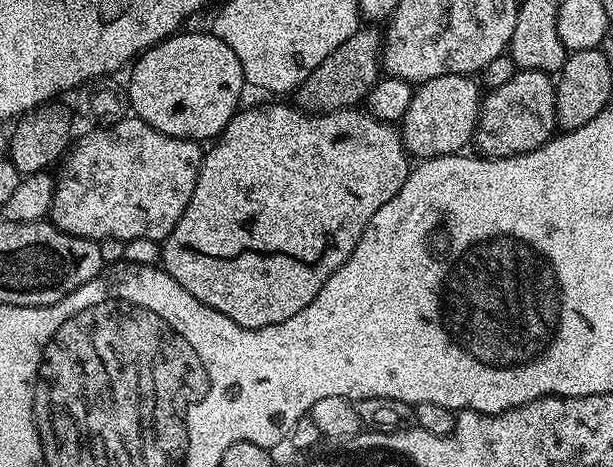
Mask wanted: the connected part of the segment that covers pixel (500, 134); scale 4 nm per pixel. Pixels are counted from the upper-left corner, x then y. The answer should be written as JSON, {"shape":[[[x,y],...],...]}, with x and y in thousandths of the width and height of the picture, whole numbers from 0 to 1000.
{"shape":[[[856,148],[837,161],[837,169],[832,169],[830,176],[799,193],[785,216],[778,278],[780,325],[790,336],[835,336],[891,310],[909,285],[910,225],[905,188],[907,176],[902,171],[900,158]]]}

